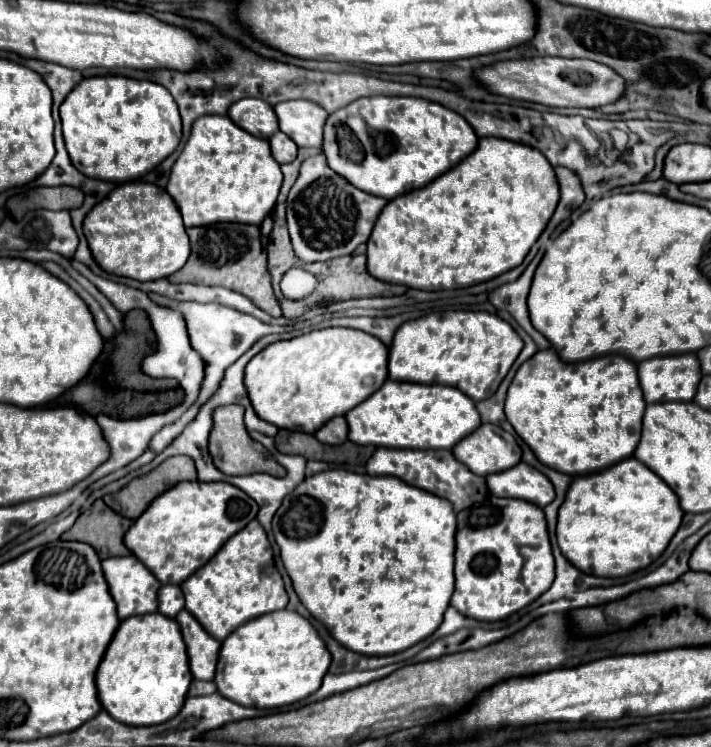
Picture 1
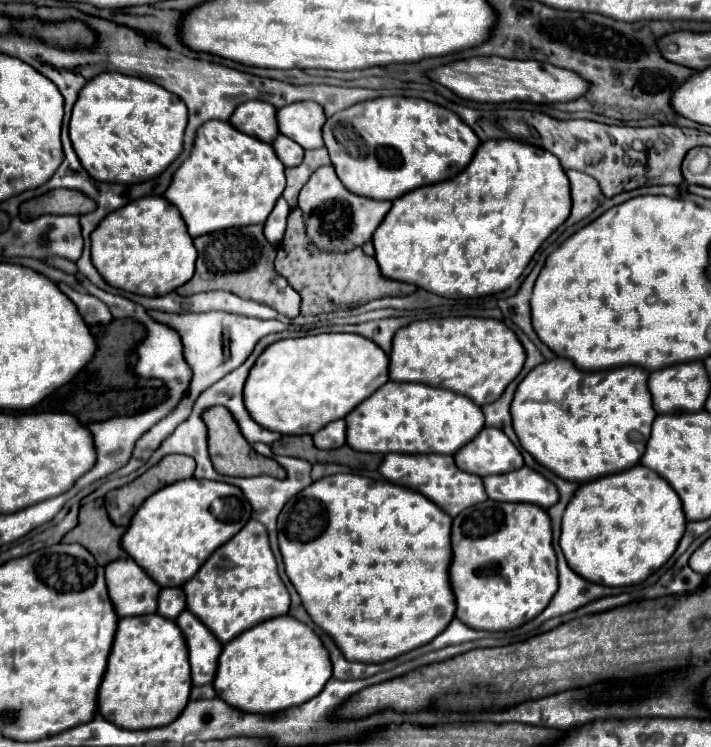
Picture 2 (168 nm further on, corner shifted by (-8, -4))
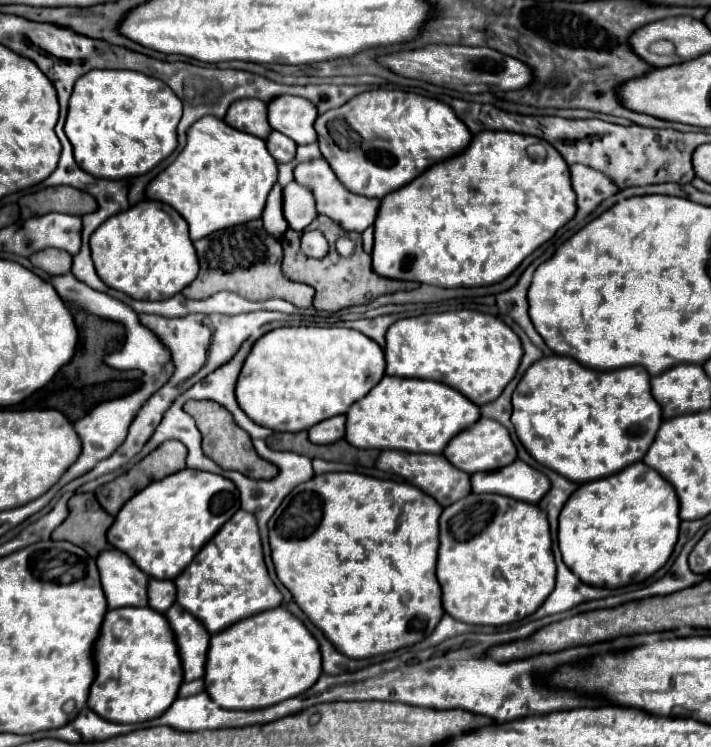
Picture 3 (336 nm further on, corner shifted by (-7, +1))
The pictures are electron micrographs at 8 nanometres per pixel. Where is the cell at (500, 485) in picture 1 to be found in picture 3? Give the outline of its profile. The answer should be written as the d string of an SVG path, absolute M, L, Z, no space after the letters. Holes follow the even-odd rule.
M515 461L491 473L473 473L471 487L473 493L493 491L497 495L525 499L527 503L539 503L551 485L541 471L529 467L523 461Z

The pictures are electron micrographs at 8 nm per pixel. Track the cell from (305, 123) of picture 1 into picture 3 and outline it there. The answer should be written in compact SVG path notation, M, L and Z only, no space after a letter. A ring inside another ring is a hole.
M283 95L273 99L269 105L269 125L279 133L291 137L297 145L309 145L317 141L315 133L315 119L317 107L303 97Z

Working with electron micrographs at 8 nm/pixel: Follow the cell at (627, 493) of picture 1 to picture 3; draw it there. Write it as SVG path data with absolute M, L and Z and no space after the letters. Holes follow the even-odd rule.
M633 463L617 475L589 481L569 497L559 519L559 549L565 565L583 581L597 587L617 589L631 581L643 581L665 565L679 535L679 503L673 487L645 463Z

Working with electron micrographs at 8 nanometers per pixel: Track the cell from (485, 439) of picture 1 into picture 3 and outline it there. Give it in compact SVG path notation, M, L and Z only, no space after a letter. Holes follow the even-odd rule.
M481 417L477 423L473 423L473 427L461 431L457 435L457 439L451 439L449 445L445 447L443 455L461 471L465 473L477 473L477 471L495 471L497 467L505 467L509 463L513 463L517 459L517 451L515 445L509 437L509 431L505 427L501 427L501 423L493 421L493 419L485 419Z

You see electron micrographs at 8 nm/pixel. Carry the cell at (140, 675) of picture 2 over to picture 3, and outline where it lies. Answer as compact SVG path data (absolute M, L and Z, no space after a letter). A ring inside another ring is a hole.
M121 607L105 615L95 647L97 677L87 705L113 723L143 723L161 717L177 699L183 683L177 641L165 623L165 615L151 607Z

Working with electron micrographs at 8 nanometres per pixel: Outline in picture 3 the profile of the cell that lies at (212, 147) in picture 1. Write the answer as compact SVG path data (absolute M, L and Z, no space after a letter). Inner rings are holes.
M201 117L187 131L185 149L165 171L161 171L149 183L147 197L169 203L175 211L179 211L189 225L191 239L197 241L213 231L233 227L237 223L261 219L261 213L265 209L265 199L275 183L277 183L277 161L269 155L263 139L257 139L255 135L249 135L249 133L241 133L217 117Z

